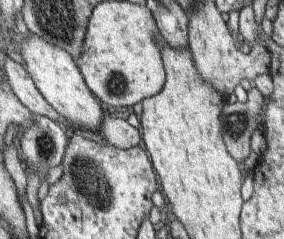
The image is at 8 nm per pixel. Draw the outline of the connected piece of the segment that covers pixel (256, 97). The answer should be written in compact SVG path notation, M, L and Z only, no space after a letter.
M256 87L248 91L247 96L245 103L226 103L220 115L226 148L239 164L243 164L250 154L252 133L262 130L258 116L265 98Z

